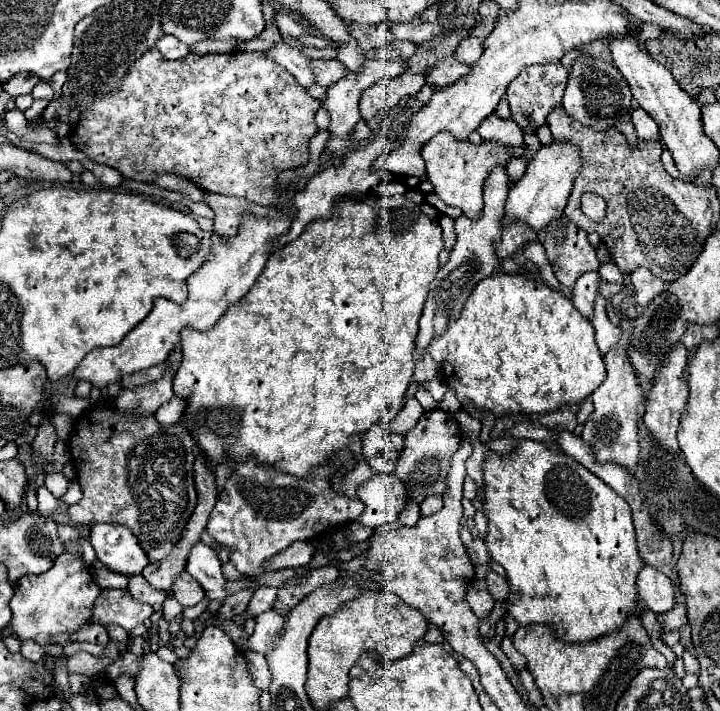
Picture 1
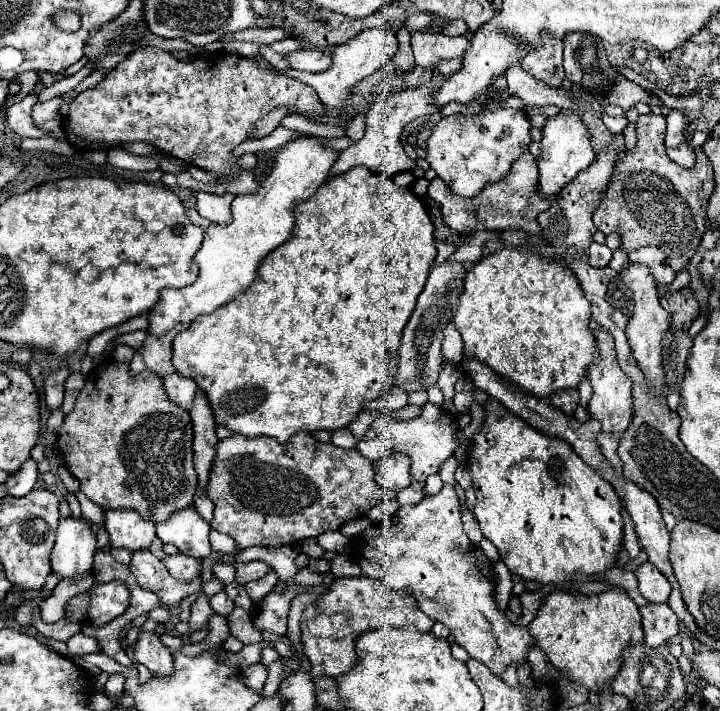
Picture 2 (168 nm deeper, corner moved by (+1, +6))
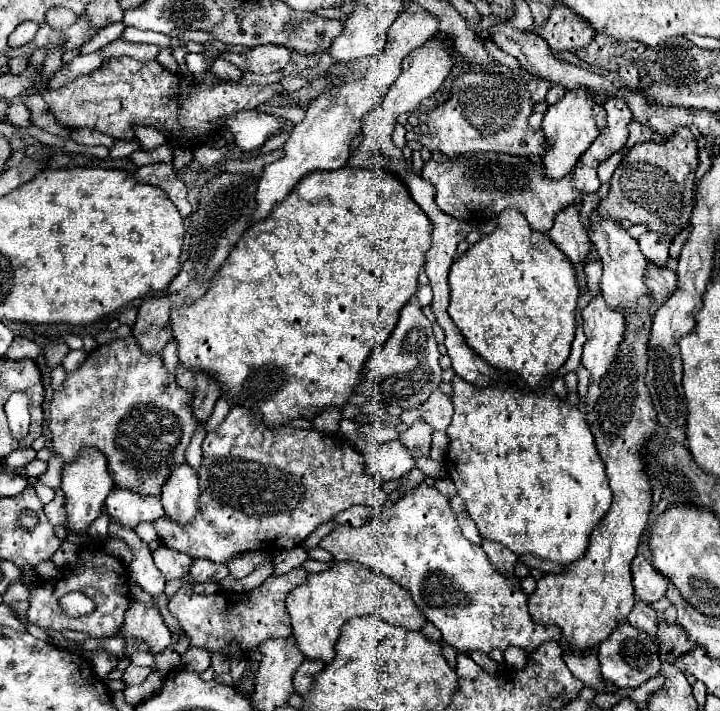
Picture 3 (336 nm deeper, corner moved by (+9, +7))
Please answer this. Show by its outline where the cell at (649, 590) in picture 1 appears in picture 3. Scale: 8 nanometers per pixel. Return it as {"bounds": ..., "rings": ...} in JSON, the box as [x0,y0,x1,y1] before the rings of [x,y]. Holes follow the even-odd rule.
{"bounds":[632,554,668,604],"rings":[[[642,554],[632,560],[632,582],[636,596],[646,604],[660,600],[668,588],[666,578]]]}

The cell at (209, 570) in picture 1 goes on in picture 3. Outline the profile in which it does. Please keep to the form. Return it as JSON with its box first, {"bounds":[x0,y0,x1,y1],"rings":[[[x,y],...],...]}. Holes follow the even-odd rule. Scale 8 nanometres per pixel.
{"bounds":[162,464,198,524],"rings":[[[186,464],[178,466],[162,486],[164,514],[176,524],[194,524],[198,516],[198,476]]]}

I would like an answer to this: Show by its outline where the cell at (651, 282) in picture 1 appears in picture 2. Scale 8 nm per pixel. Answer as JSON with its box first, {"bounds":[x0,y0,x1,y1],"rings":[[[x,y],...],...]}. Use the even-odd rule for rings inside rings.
{"bounds":[628,247,676,285],"rings":[[[642,247],[642,249],[630,251],[628,257],[634,263],[650,265],[650,271],[654,273],[656,281],[662,283],[662,285],[670,285],[674,281],[674,277],[676,277],[676,273],[672,271],[672,267],[668,265],[666,255],[660,249],[656,249],[656,247]]]}

